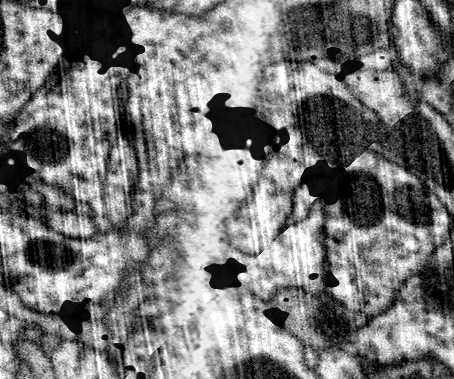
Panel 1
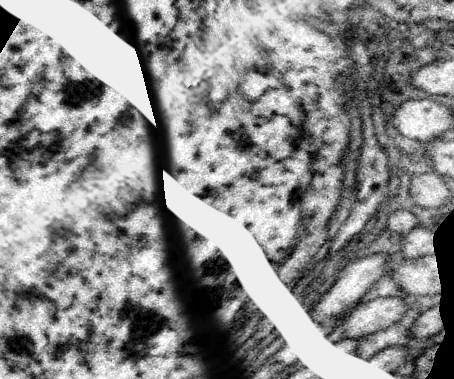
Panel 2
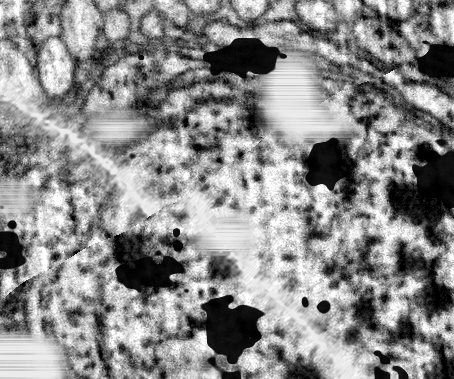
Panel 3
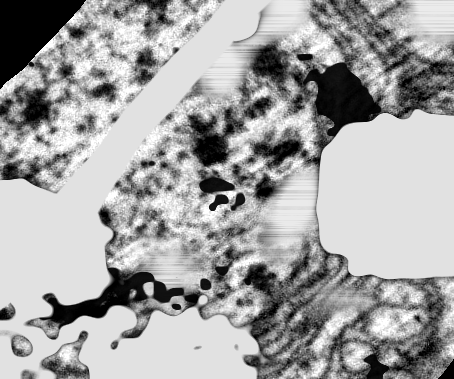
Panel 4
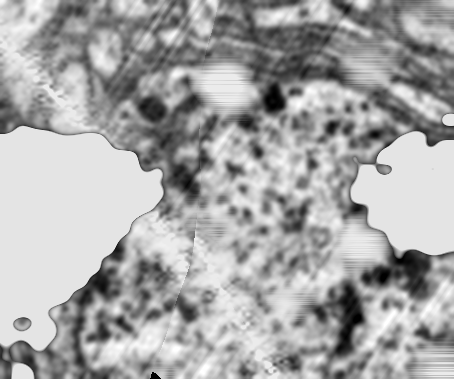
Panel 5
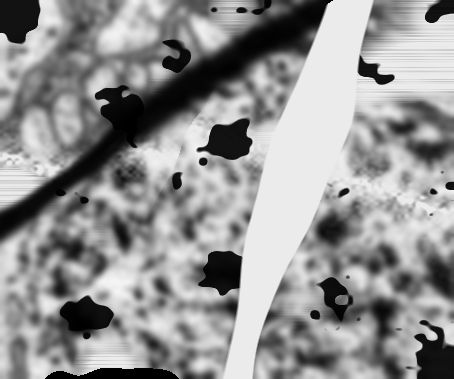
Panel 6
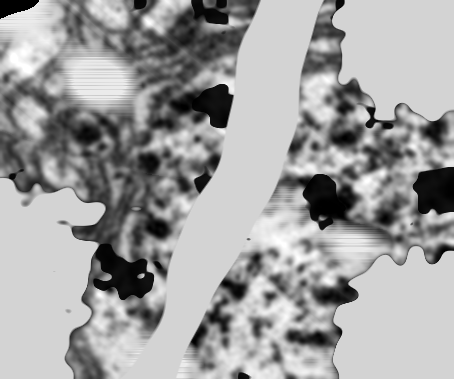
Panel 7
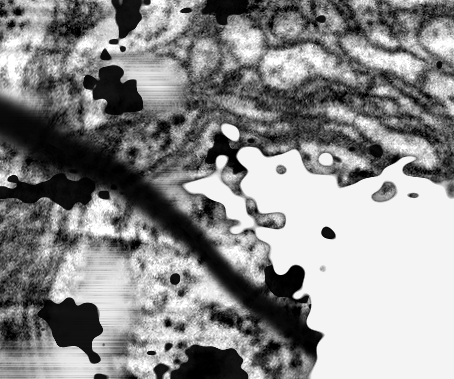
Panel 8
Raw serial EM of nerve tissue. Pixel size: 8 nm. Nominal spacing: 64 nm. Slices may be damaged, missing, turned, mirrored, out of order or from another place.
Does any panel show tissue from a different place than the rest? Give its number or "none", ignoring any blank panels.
1

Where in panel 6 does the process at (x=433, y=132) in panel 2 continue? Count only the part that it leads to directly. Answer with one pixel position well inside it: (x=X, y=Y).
(x=67, y=120)

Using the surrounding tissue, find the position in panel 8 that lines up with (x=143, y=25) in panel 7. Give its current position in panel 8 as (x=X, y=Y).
(x=263, y=61)

